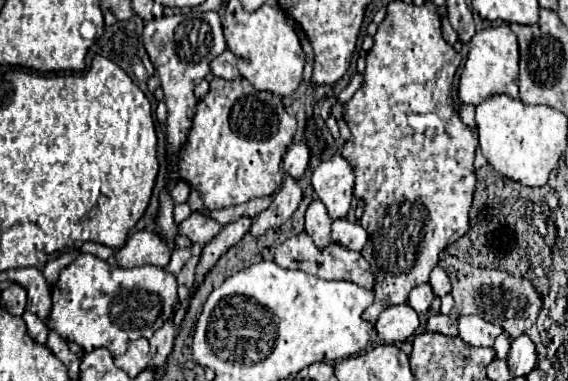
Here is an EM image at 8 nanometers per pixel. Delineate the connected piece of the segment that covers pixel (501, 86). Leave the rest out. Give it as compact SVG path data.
M507 24L485 28L477 32L469 42L469 56L459 76L459 88L457 88L459 100L461 104L479 106L485 98L495 94L507 94L511 98L517 98L519 94L517 76L519 76L519 46L515 34Z

